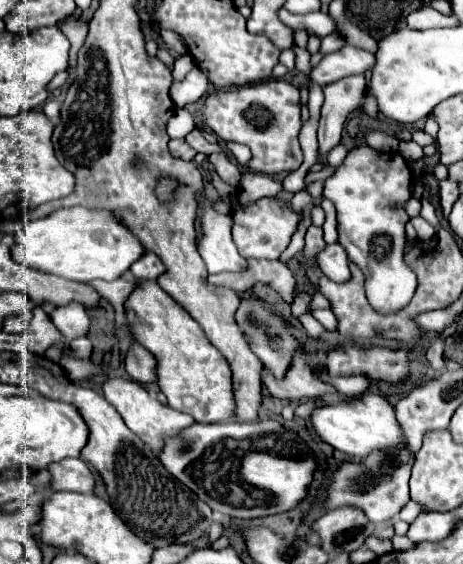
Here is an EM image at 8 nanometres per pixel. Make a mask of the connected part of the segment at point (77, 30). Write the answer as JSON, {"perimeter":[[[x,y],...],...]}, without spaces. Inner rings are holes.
{"perimeter":[[[68,21],[68,23],[62,23],[60,25],[62,31],[66,31],[68,39],[72,41],[72,49],[70,49],[70,65],[68,65],[68,71],[70,71],[70,79],[72,79],[72,69],[74,69],[74,59],[78,55],[78,49],[82,47],[84,39],[86,39],[86,31],[88,31],[88,25],[86,23],[80,23],[80,21]]]}

